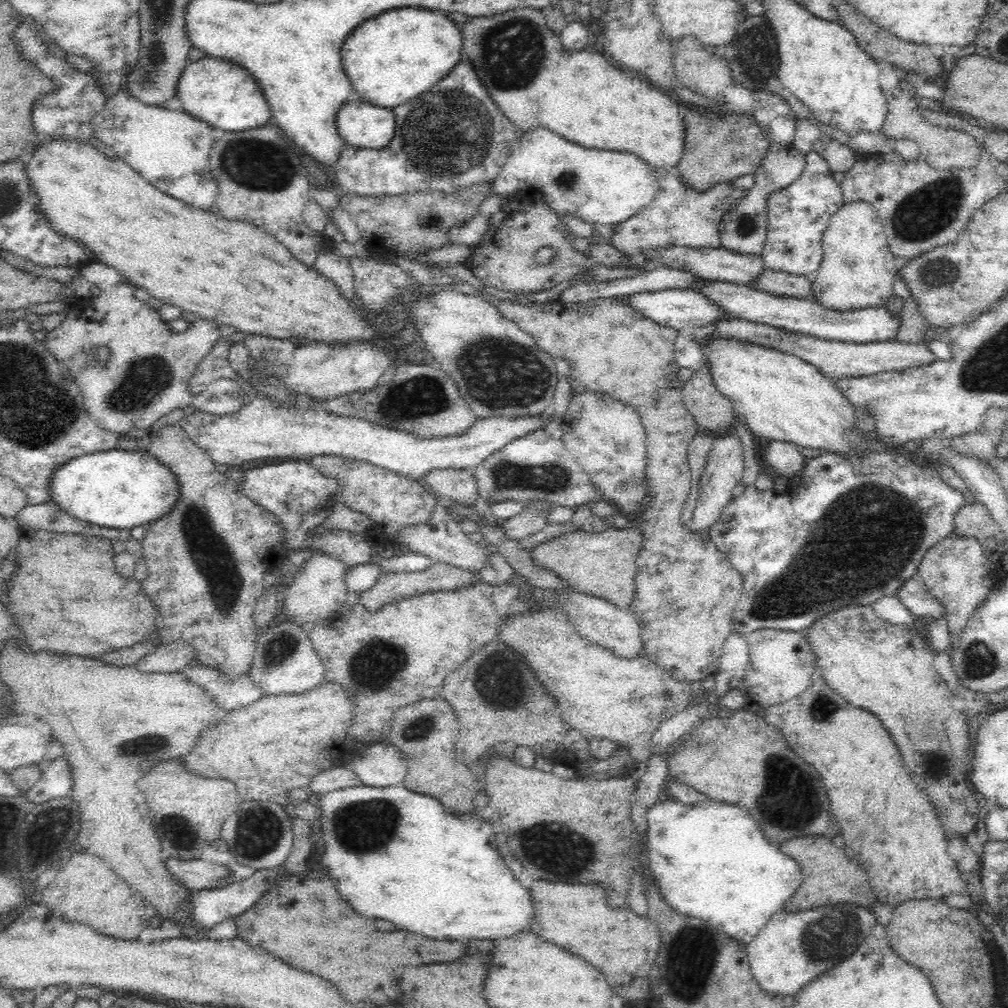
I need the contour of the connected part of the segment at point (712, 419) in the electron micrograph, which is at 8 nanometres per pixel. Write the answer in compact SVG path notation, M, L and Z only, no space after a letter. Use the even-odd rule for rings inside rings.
M708 362L700 365L684 382L681 399L694 417L695 425L703 432L716 432L731 426L737 413L732 401L718 392Z

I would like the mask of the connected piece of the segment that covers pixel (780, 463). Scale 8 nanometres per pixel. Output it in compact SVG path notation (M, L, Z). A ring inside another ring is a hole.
M771 440L766 448L766 463L770 466L767 470L792 478L805 466L806 459L798 452L794 443Z

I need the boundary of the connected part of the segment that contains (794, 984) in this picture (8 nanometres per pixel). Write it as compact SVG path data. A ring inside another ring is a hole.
M852 903L827 904L792 914L776 912L776 916L771 916L762 927L760 934L746 945L752 975L760 989L782 996L793 996L806 983L822 975L820 972L848 958L874 926L874 912ZM814 952L824 954L824 958L812 960Z

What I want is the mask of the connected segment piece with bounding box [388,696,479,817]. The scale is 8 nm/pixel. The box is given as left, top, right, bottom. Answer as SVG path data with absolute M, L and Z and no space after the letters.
M440 696L408 703L394 712L388 740L392 740L407 760L407 775L402 786L436 798L448 813L460 817L475 812L474 799L479 790L472 768L455 757L456 736L459 733L456 720L450 704Z

